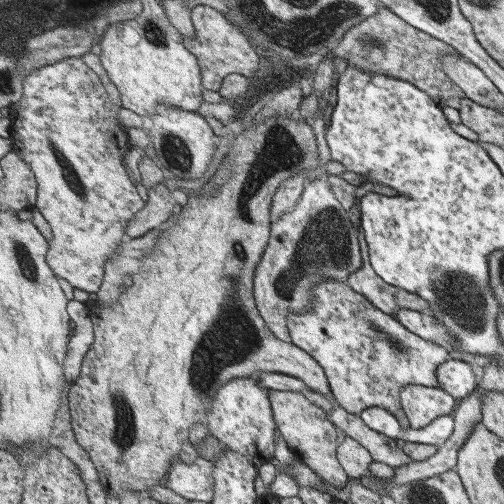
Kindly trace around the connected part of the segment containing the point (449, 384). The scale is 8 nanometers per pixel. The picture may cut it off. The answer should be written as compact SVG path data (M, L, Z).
M450 358L445 361L439 366L436 378L439 381L438 388L448 391L456 400L469 396L476 388L471 365L463 360Z

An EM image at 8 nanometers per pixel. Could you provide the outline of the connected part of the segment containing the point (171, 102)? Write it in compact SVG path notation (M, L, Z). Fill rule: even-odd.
M157 4L143 6L143 11L131 20L110 24L107 27L98 56L111 82L120 92L122 107L139 116L153 116L160 105L179 107L189 112L197 112L203 104L204 80L200 60L185 47L184 35L165 16L165 10Z

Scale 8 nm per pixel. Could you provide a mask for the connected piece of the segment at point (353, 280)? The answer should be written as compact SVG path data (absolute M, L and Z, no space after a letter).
M365 261L359 270L352 272L346 282L357 291L357 294L364 295L377 310L384 311L388 315L396 314L398 311L399 306L393 299L393 294L398 288L383 282L368 262Z

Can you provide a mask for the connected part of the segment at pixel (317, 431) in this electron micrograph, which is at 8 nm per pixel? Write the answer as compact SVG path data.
M275 389L269 391L277 426L282 437L299 456L299 460L308 464L318 475L321 475L328 485L344 487L347 484L348 476L337 460L337 448L340 444L339 428L332 421L329 413L311 402L311 399L302 391Z

